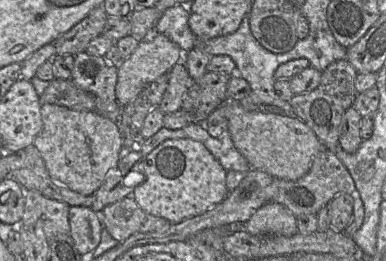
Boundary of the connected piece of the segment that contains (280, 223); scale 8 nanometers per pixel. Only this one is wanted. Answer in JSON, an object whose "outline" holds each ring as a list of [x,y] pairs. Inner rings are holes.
{"outline":[[[267,202],[260,207],[244,224],[244,230],[253,236],[293,236],[298,233],[296,216],[276,202]]]}

